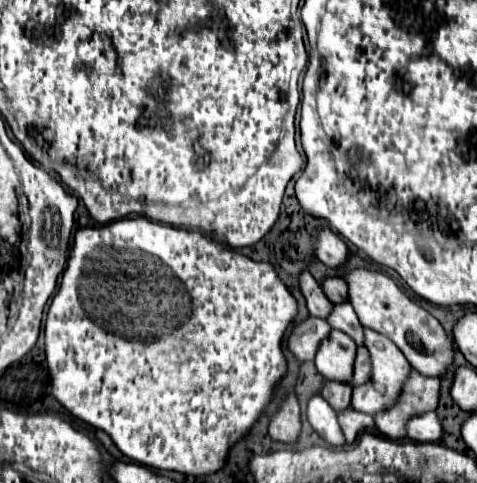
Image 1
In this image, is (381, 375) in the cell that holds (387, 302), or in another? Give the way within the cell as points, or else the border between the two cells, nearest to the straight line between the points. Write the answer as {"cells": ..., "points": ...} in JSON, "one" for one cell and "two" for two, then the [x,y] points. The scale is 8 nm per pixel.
{"cells":"two","points":[[363,327],[371,328],[387,336],[396,344],[400,352],[404,354],[411,368]]}

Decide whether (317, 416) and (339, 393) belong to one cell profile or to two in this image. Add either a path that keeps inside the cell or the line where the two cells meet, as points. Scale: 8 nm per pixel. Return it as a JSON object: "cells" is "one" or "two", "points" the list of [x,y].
{"cells":"two","points":[[320,393],[322,398],[337,413]]}

